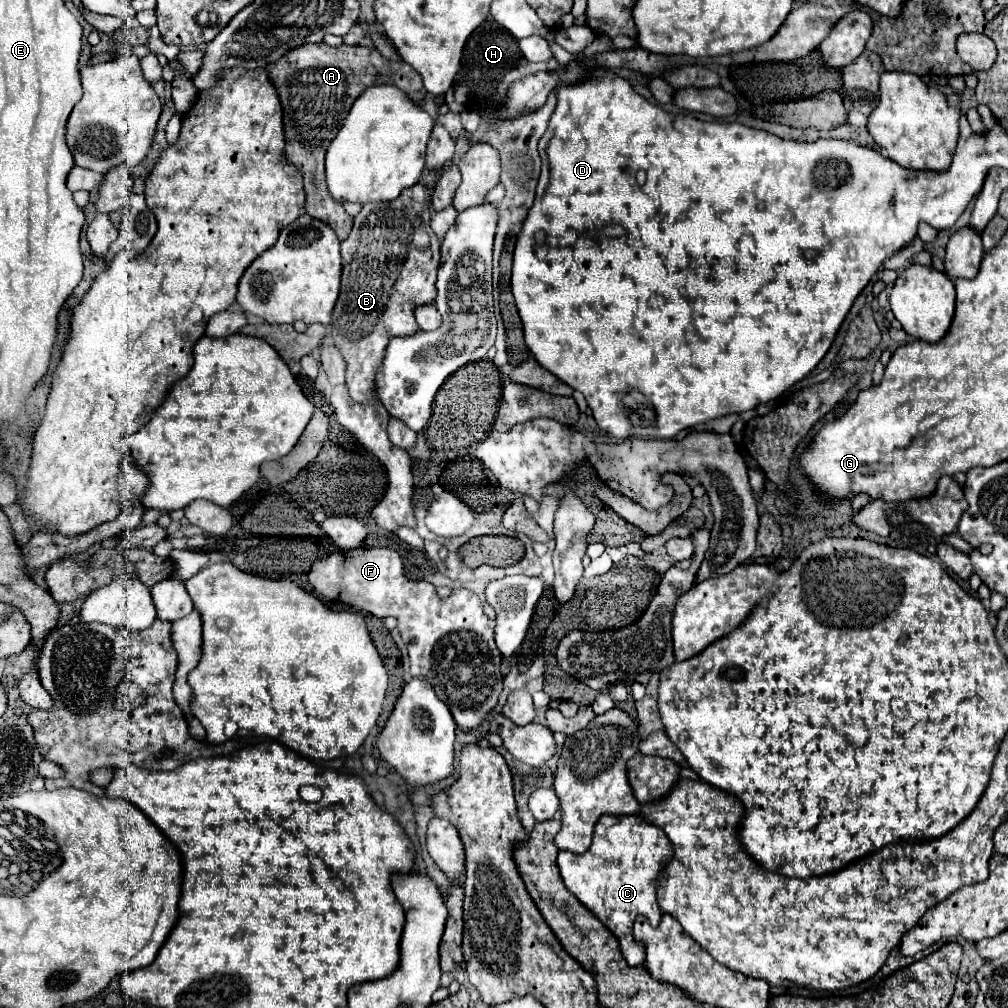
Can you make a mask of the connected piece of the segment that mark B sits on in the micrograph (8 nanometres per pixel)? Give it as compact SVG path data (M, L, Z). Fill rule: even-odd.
M424 172L420 178L420 184L404 190L398 196L398 200L362 206L362 210L354 218L350 236L342 242L344 270L342 270L340 298L332 314L332 340L334 340L334 346L346 358L346 364L348 364L346 384L348 384L350 396L356 402L372 400L376 396L376 372L382 364L388 340L392 336L410 336L412 332L418 332L420 328L414 318L416 306L434 304L436 300L434 282L436 282L436 272L440 266L440 252L438 252L440 240L430 228L430 216L432 216L430 196L434 192L438 178L440 178L440 172Z

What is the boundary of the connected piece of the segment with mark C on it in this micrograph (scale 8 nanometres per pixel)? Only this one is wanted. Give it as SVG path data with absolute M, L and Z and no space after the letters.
M604 814L594 826L592 846L584 854L572 854L560 850L558 868L566 888L592 912L596 918L612 930L620 942L620 950L630 966L644 962L644 948L636 944L632 936L632 924L636 916L646 916L652 926L660 924L662 910L656 900L658 878L674 856L672 842L664 832L646 822L640 814L612 816Z

